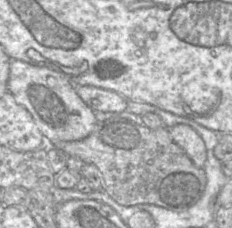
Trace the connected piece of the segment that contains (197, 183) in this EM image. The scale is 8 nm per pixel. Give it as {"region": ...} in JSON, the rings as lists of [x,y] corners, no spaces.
{"region":[[[127,110],[115,112],[103,121],[97,121],[93,131],[76,141],[47,143],[67,155],[95,165],[103,177],[103,190],[123,206],[154,204],[182,211],[193,206],[201,197],[207,177],[186,152],[172,139],[168,128],[151,129],[144,125],[140,115]]]}

